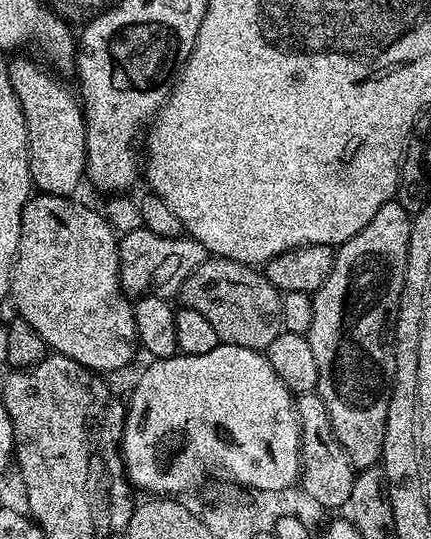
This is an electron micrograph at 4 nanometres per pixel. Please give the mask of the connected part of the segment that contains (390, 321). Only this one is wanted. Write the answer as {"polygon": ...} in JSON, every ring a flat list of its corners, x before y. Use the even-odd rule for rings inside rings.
{"polygon":[[392,199,384,206,380,206,380,210,376,210,376,214,372,217,372,222,368,222,368,226,364,226,364,230,360,230,360,234,348,238,335,251,332,274,328,274,328,282,324,282,324,286,320,286,320,290,313,293,314,309,312,310,312,326,308,333,308,339,312,346,312,354,316,354,316,366,318,367,318,387,316,391,328,410,332,430,336,434,340,446,344,446,348,458,354,464,355,469,358,470,375,467,381,461,382,451,384,450,384,426,388,422,390,387,394,385,394,327,396,326,396,314,400,306,400,294,404,290,404,270,408,267,408,238,410,237,411,219,411,213,407,212,406,208,398,203,397,199]]}

